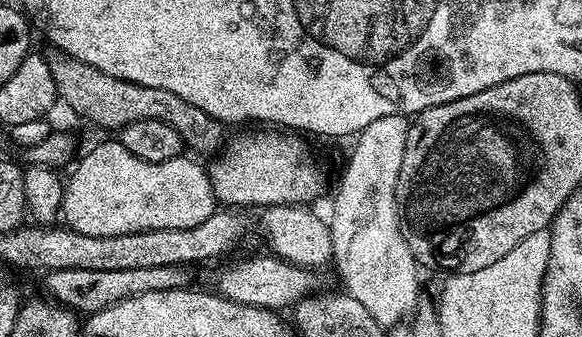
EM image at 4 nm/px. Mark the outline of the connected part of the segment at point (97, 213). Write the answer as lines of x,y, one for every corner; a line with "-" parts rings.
121,140
106,141
103,145
95,147
91,153
86,153
82,157
82,162
74,169
74,174
64,181
65,189
63,191
62,208
60,212
61,220
64,222
65,228
76,231
80,235
92,235
93,237
111,237
112,235
132,235
133,233
143,233
144,231
152,231
153,229
191,229
200,223
207,221
214,212
216,212
216,198
214,195
214,186
210,183
210,174
205,168
201,169
194,161
189,161
186,155
179,155
168,159
164,163
148,163
144,159
136,159
136,155
132,155
132,151
128,151
128,147
122,145

